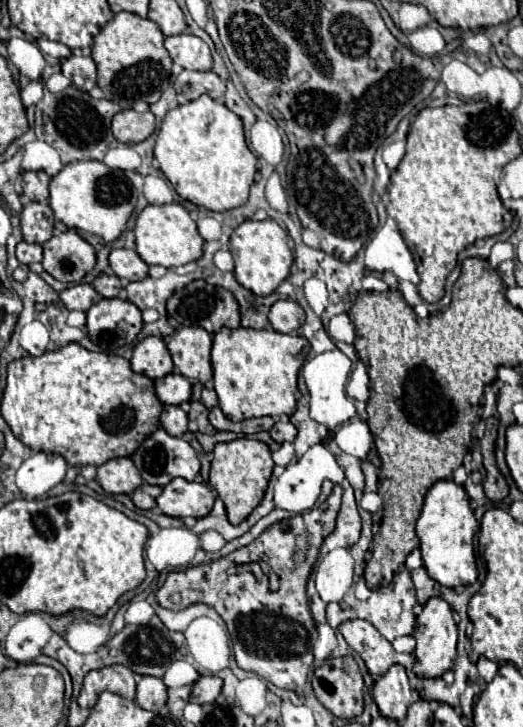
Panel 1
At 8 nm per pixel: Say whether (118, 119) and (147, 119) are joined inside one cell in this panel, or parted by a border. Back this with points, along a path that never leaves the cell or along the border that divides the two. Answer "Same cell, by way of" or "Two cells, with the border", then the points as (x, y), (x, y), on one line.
Same cell, by way of (132, 117)

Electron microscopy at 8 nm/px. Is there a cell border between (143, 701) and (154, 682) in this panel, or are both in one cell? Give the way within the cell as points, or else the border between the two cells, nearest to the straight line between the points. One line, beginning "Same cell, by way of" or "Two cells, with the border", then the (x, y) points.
Same cell, by way of (145, 691)

